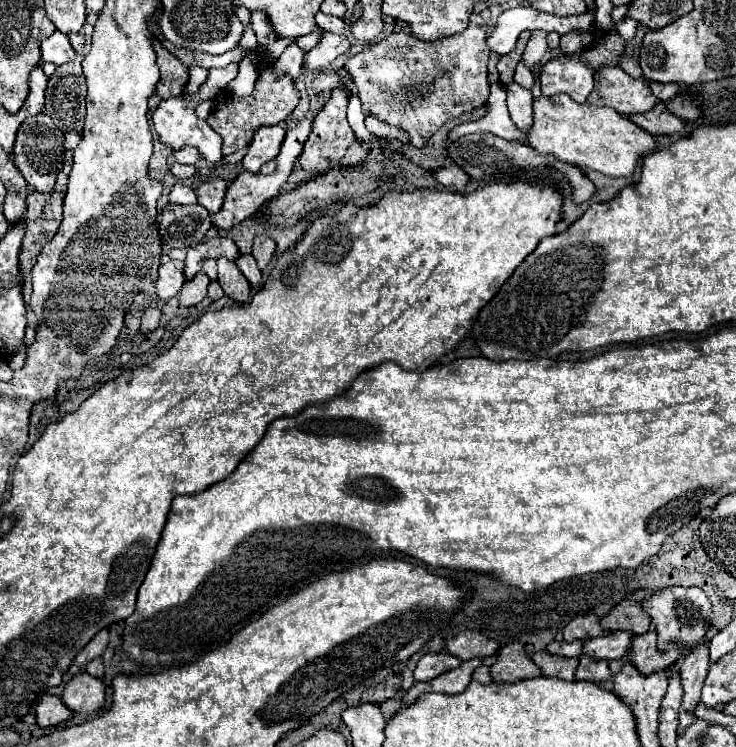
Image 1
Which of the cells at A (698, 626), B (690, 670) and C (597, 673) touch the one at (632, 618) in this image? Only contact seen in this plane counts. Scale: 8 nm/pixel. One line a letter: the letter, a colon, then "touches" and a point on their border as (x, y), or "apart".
A: touches (646, 611)
B: apart
C: apart

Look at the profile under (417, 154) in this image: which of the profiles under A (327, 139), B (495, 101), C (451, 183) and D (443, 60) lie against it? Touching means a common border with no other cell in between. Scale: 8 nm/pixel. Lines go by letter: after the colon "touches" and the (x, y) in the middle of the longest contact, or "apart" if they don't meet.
A: apart
B: touches (470, 120)
C: touches (439, 167)
D: touches (443, 125)

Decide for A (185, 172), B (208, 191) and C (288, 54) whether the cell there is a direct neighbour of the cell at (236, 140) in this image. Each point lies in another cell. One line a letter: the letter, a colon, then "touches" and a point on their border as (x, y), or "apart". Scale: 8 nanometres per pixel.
A: apart
B: apart
C: touches (282, 76)

